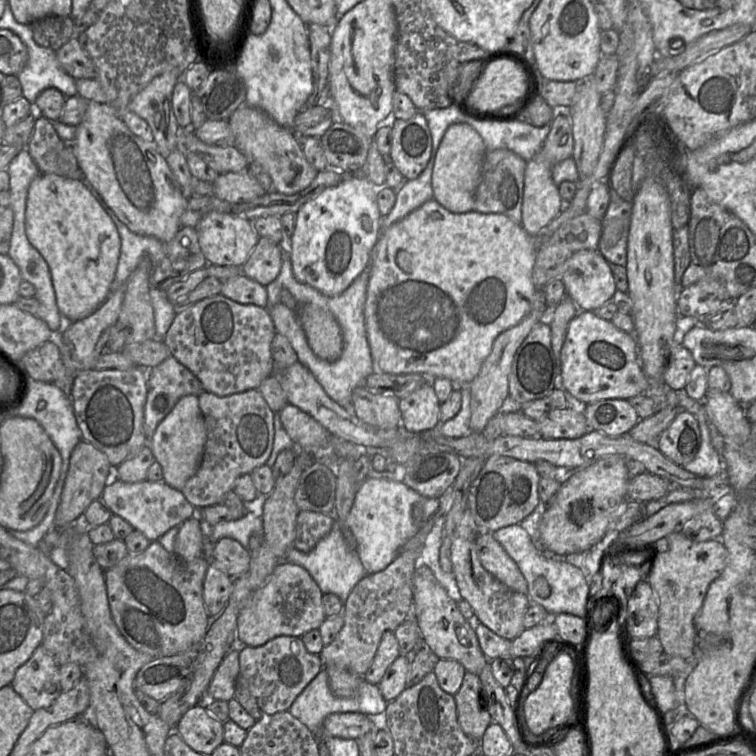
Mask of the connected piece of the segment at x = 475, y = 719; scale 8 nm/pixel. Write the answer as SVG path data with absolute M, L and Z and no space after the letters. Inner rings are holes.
M466 672L460 689L454 695L458 723L462 731L473 740L481 740L492 723L488 712L488 695L483 697L481 690L479 676Z

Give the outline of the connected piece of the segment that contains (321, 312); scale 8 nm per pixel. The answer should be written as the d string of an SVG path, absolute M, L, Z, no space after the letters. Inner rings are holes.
M287 289L281 291L280 301L296 312L313 353L327 362L337 360L342 352L343 338L332 313L314 304L298 305Z

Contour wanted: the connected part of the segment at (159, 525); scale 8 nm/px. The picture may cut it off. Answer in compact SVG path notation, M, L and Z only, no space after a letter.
M111 479L105 485L100 499L112 514L122 517L150 542L157 540L171 528L179 527L187 519L197 516L197 508L187 501L182 492L164 481L152 482L145 479L141 482L126 483Z

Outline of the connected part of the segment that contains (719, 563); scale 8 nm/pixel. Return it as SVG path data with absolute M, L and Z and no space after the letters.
M682 532L657 541L658 554L647 576L659 604L658 632L664 652L671 656L693 655L696 645L694 619L702 608L710 584L728 563L728 552L720 539L695 542Z

